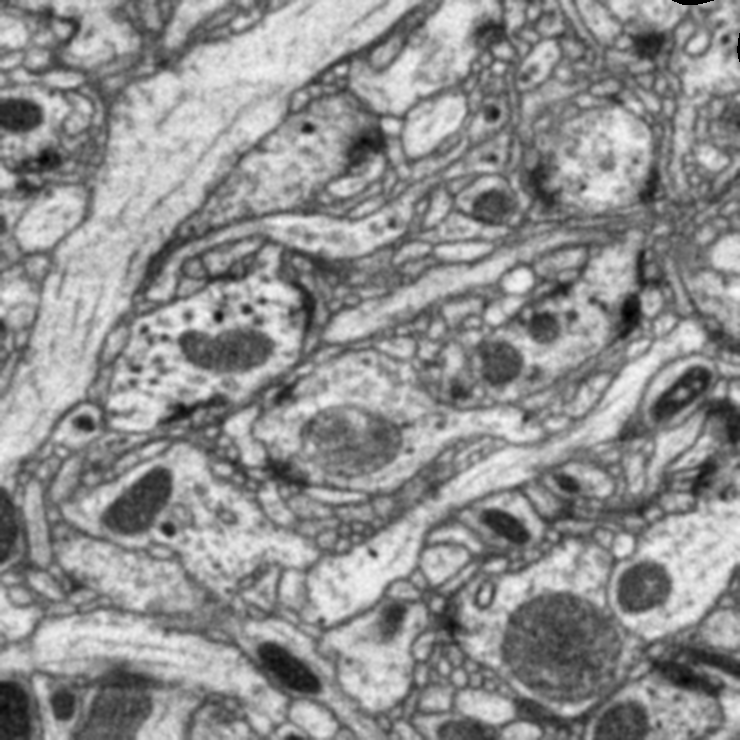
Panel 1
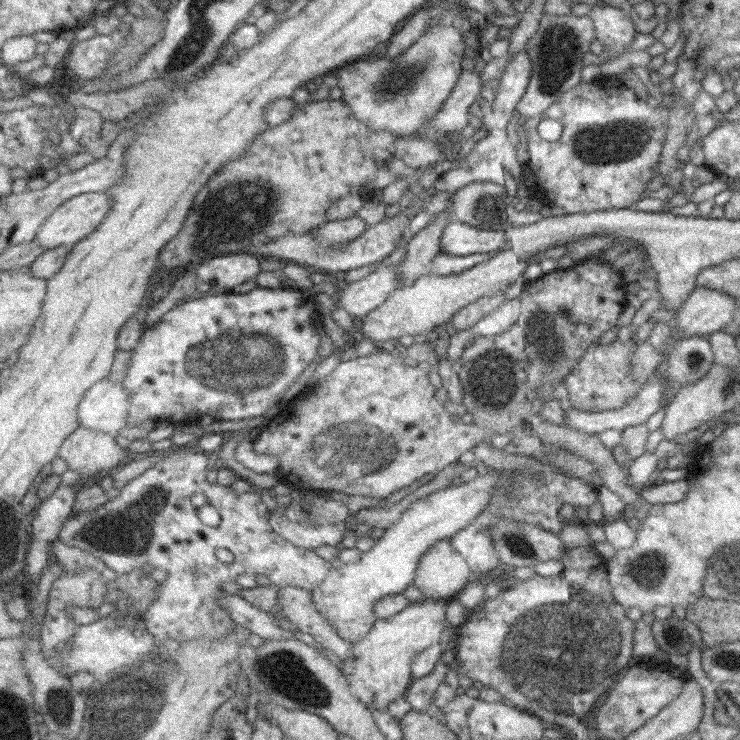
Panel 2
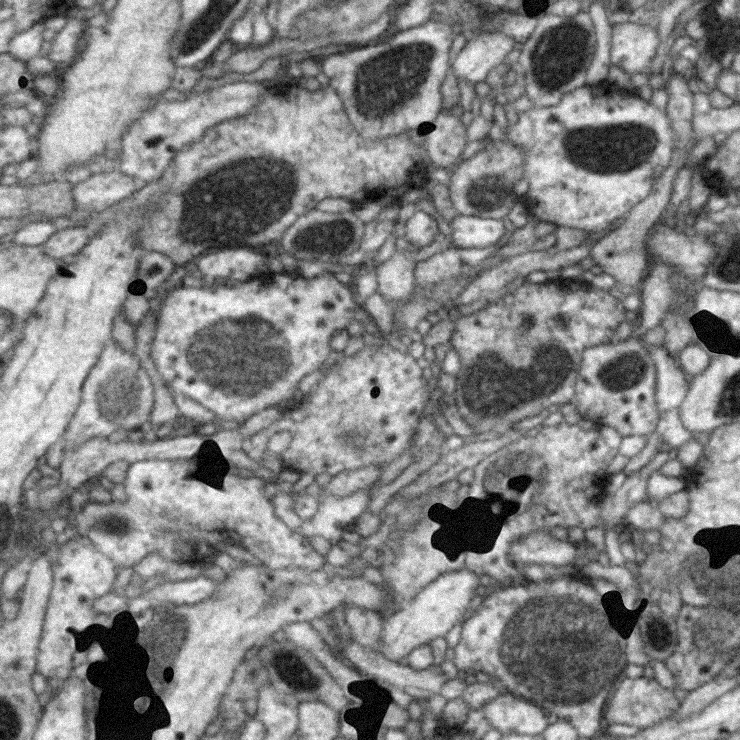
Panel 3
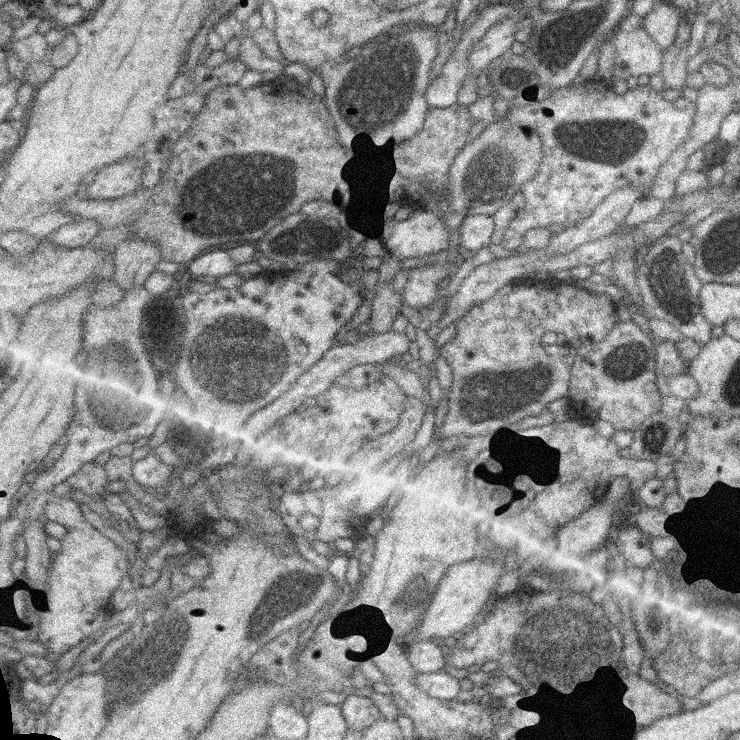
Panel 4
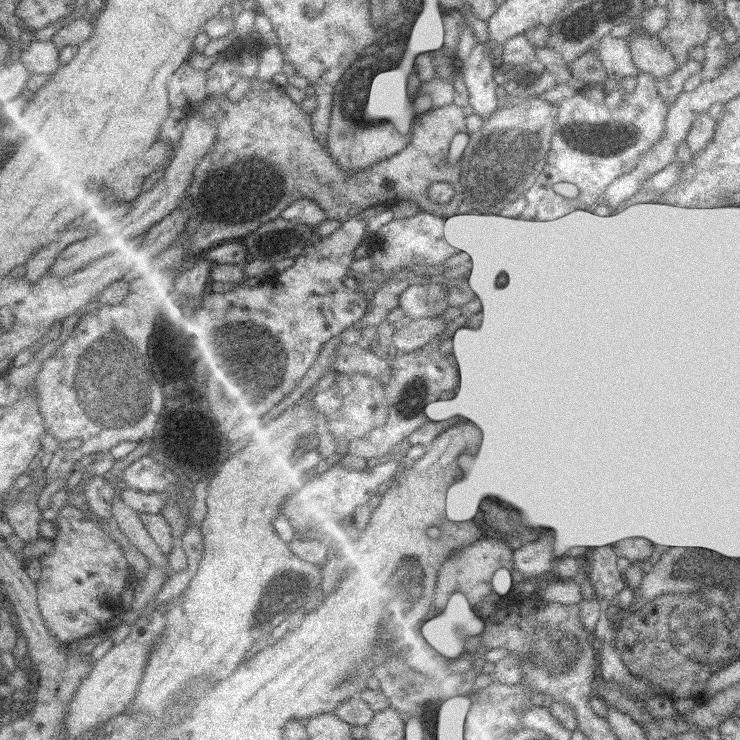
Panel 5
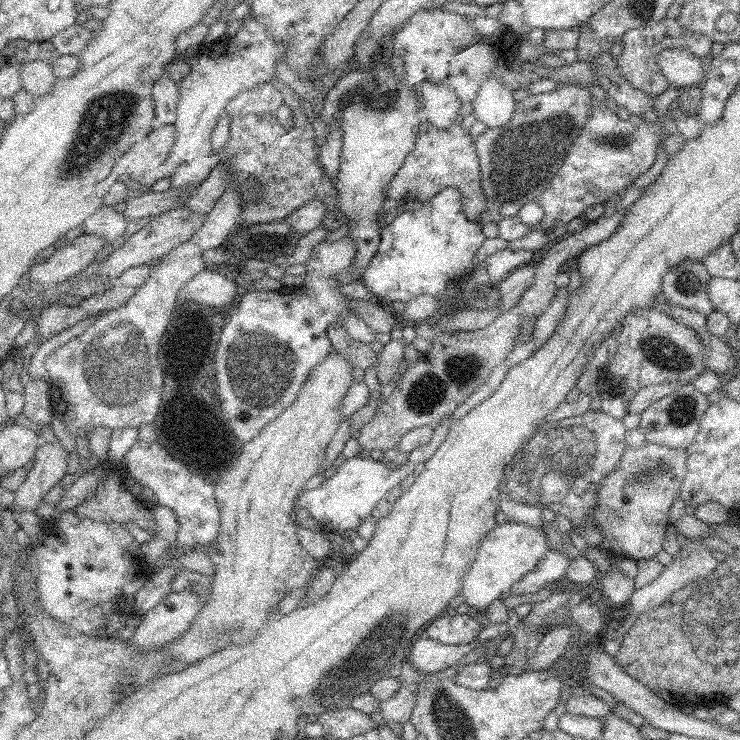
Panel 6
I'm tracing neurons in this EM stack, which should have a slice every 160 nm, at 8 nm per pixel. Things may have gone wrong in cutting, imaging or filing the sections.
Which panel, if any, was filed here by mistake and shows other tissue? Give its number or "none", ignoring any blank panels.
none

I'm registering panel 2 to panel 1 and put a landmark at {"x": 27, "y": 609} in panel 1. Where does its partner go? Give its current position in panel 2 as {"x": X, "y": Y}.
{"x": 28, "y": 619}

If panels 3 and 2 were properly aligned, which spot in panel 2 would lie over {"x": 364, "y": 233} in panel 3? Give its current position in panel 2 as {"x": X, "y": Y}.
{"x": 365, "y": 243}

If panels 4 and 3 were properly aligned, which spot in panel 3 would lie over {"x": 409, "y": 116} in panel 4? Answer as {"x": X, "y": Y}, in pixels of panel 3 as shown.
{"x": 414, "y": 118}

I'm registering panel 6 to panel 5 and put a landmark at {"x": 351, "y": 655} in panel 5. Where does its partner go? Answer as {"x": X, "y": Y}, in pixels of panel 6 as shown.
{"x": 360, "y": 646}

